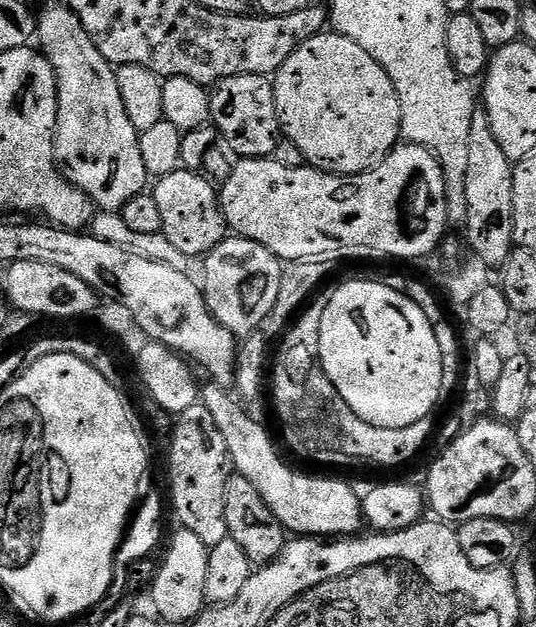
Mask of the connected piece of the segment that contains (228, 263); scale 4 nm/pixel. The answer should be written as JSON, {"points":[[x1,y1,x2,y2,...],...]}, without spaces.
{"points":[[232,235,208,253,202,264,204,264,204,279,202,278,200,284,205,295,205,305,213,317,226,330,232,331,235,338,245,339,257,332,275,306,280,291,283,262,262,244,250,241,246,237]]}

